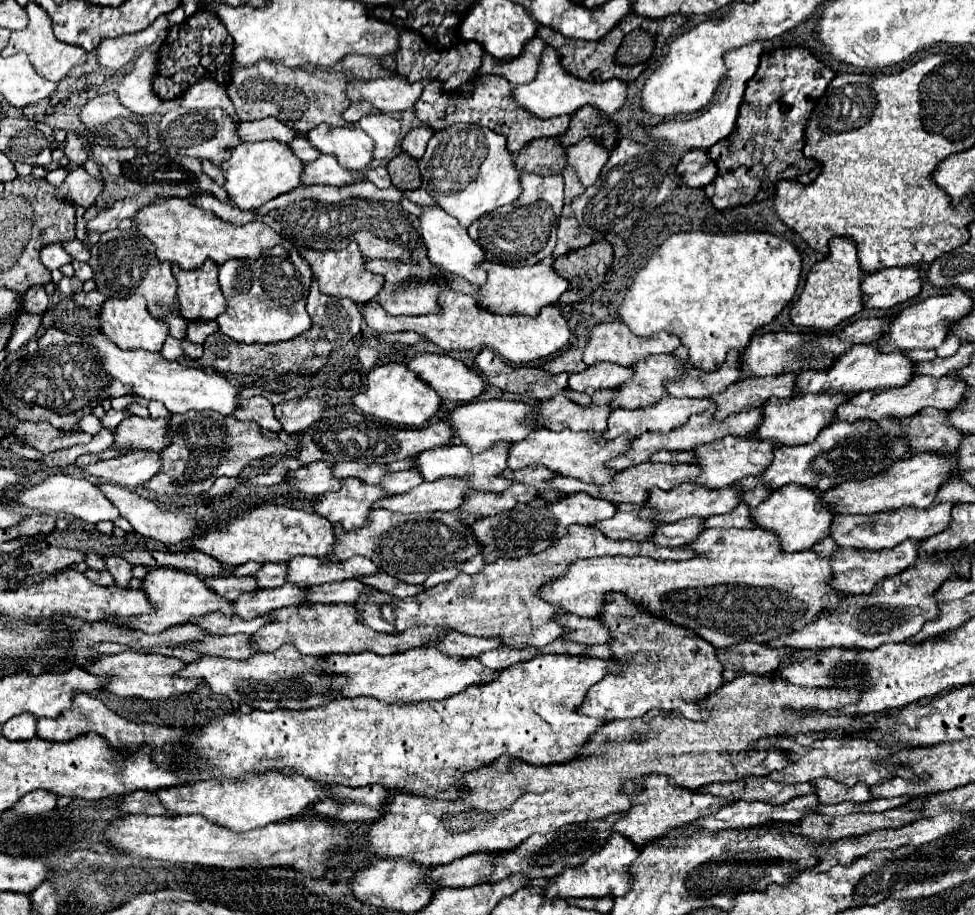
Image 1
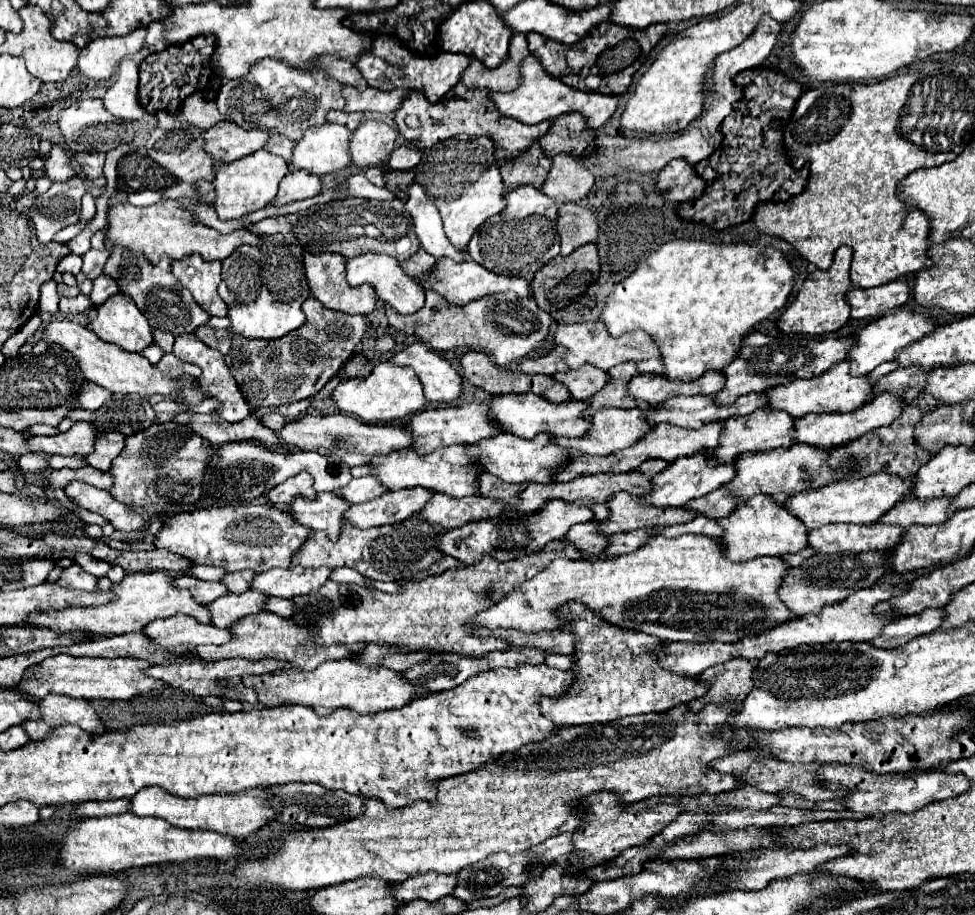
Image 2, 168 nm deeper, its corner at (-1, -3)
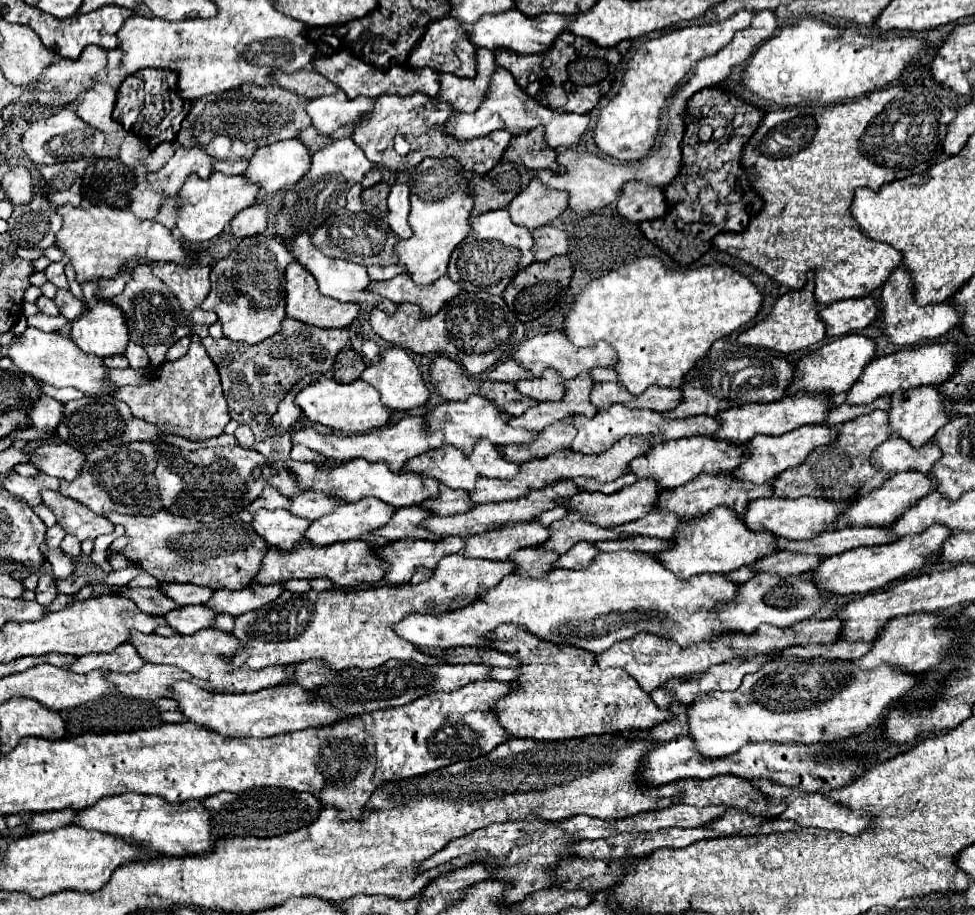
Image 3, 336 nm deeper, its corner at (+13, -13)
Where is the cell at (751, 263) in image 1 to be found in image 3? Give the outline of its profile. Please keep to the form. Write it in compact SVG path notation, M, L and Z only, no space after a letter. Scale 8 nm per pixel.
M644 257L590 281L566 315L564 333L578 347L596 345L596 341L610 343L618 351L618 365L614 367L618 383L630 393L640 395L652 385L678 389L688 375L688 369L708 353L712 343L750 323L758 315L762 303L764 295L758 287L730 265L712 263L704 267L668 269L658 257Z

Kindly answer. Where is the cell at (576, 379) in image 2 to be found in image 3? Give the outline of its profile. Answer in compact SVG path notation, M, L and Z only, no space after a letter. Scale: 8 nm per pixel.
M546 369L542 377L518 381L516 389L536 401L560 401L566 393L566 379L560 377L556 369Z

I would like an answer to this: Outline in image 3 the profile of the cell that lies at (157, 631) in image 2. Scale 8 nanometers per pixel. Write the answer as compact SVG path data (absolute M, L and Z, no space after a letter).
M122 643L118 645L112 653L102 655L102 653L90 653L84 657L78 657L78 661L70 667L76 673L88 673L94 669L104 669L104 671L138 671L144 667L146 661L136 653L136 647L132 643Z

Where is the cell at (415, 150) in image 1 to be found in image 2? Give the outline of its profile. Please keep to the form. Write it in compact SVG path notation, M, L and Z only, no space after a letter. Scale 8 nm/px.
M398 147L388 161L390 169L398 169L398 171L410 171L416 167L416 163L420 161L420 151L414 151L412 147Z

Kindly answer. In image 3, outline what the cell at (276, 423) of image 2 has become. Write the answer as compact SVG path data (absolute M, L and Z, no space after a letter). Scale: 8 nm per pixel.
M240 425L234 435L236 435L236 439L238 439L238 443L240 443L242 447L254 447L256 437L254 437L254 433L252 433L252 429L250 429L248 425Z

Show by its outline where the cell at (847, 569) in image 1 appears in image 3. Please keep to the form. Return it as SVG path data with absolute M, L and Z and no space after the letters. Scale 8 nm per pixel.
M758 573L740 587L740 595L734 603L726 603L718 609L718 617L728 631L752 633L756 627L770 623L776 627L788 627L802 619L808 619L812 613L818 613L830 595L820 591L814 583L814 573L802 573L792 577L772 577L772 573Z

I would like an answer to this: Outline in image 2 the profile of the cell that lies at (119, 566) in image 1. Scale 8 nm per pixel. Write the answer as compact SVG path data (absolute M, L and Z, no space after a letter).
M76 553L74 555L74 563L80 565L82 569L86 569L86 573L94 575L94 577L104 577L108 571L110 571L110 563L102 561L102 559L96 559L92 555L84 555L84 553Z

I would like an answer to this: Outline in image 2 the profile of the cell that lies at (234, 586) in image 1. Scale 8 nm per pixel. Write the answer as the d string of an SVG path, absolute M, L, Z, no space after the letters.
M178 575L174 577L174 587L178 589L186 589L190 591L192 599L200 605L212 603L214 599L222 597L222 593L228 593L226 587L222 583L214 583L214 581L200 581L194 577L186 577L186 575Z

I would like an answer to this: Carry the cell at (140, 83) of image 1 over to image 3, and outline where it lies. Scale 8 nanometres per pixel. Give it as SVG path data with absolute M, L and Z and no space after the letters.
M96 81L82 95L82 99L76 107L78 117L84 119L88 125L104 131L104 133L122 129L122 125L112 119L112 109L114 109L114 103L116 103L116 95L118 95L118 89L114 89L110 83Z

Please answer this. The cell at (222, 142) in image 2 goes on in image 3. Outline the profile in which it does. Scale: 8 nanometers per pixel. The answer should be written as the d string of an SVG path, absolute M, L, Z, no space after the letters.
M194 145L190 149L178 147L174 157L164 165L164 169L150 173L148 181L152 189L164 191L168 197L174 197L174 193L184 185L184 181L190 177L190 173L198 173L202 179L208 179L212 175L214 157L208 157L204 153L204 147Z

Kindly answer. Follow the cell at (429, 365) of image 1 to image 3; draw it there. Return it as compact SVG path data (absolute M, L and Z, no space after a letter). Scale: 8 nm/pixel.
M390 347L382 353L380 361L368 365L364 369L364 373L360 375L360 379L372 383L380 395L382 395L382 403L394 411L412 411L418 407L424 407L430 399L430 389L426 385L426 381L422 379L416 363L410 359L410 355L400 349L400 347Z

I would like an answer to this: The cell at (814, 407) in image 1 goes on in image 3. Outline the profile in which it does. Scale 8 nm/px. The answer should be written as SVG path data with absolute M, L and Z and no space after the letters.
M692 435L680 441L664 441L654 445L648 455L642 455L630 463L630 471L638 477L656 479L662 489L676 489L702 473L716 475L736 469L744 453L748 453L748 445L728 445L726 441L716 441L714 435Z

